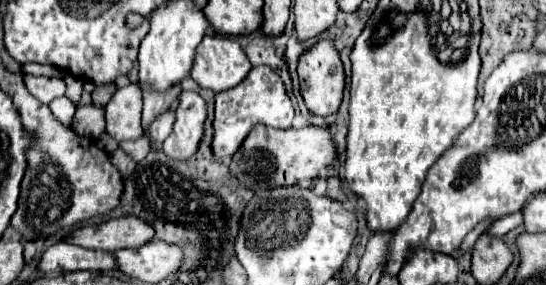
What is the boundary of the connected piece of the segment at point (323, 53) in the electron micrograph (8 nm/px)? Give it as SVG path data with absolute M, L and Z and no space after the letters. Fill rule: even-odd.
M326 39L310 47L298 61L298 75L300 75L300 93L304 97L304 103L314 115L328 117L338 111L344 91L344 67L332 41Z

